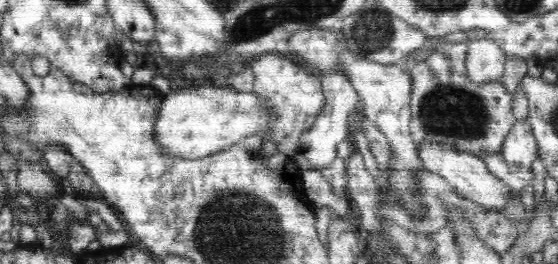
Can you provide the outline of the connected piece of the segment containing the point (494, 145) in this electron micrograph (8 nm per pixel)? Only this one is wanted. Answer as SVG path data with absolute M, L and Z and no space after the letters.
M468 41L444 43L411 70L409 130L417 147L428 141L476 156L482 152L499 154L502 150L516 122L512 113L514 99L500 80L476 83L468 77L464 65L468 46Z

